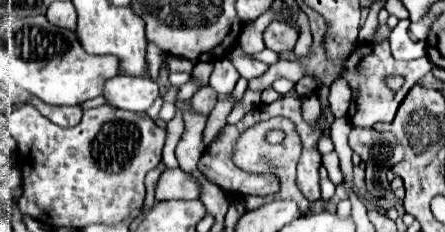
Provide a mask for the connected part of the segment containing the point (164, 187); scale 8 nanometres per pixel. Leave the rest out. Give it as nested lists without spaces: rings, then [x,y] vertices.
[[[180,168],[166,170],[156,186],[156,200],[200,200],[200,194],[200,182]]]

